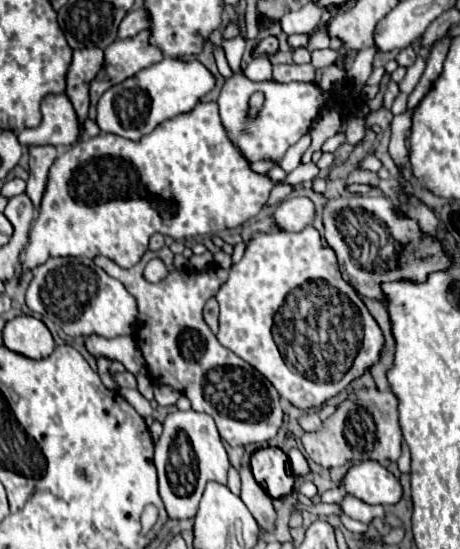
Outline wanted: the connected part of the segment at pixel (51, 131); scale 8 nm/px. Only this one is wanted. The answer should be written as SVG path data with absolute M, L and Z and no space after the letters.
M48 94L42 100L42 124L18 134L24 146L52 144L66 146L78 140L78 118L66 94Z

